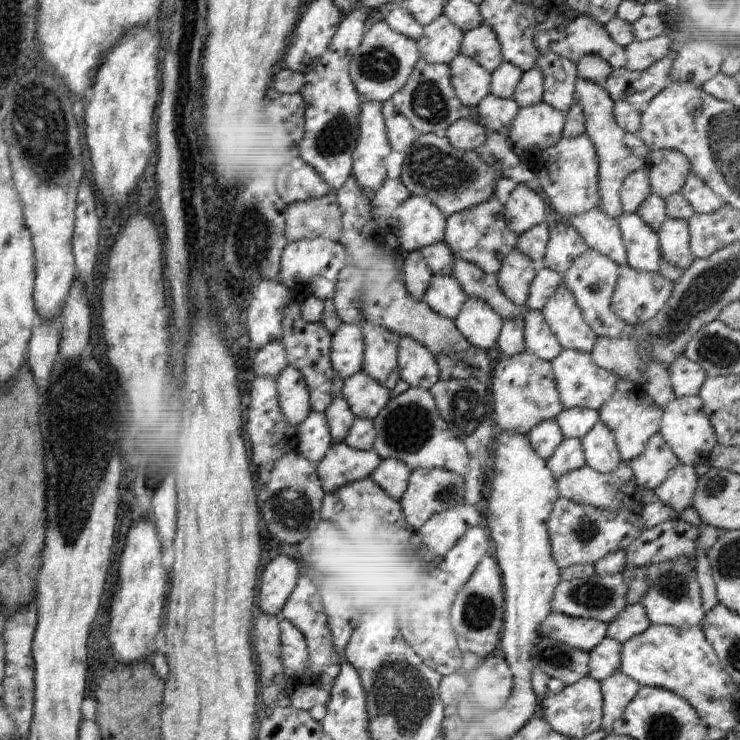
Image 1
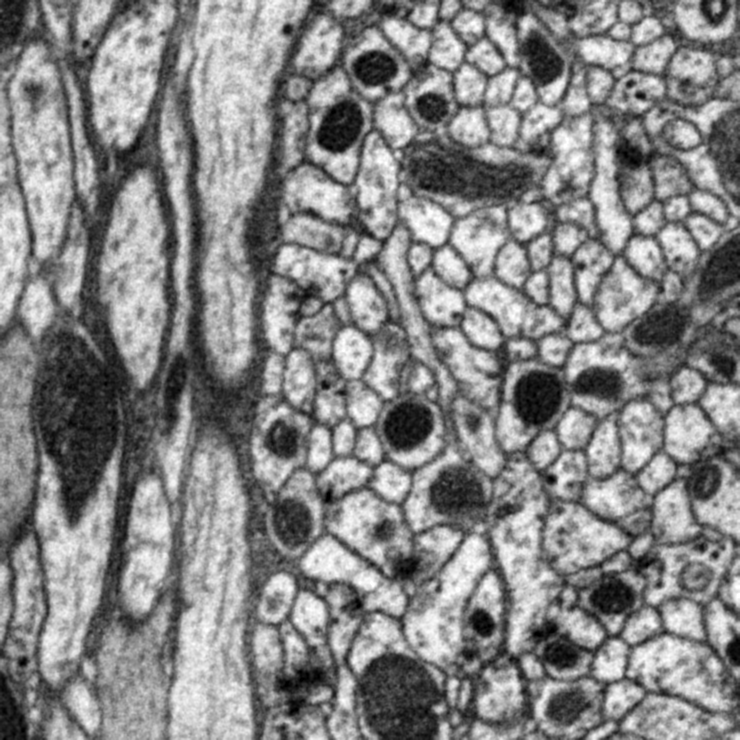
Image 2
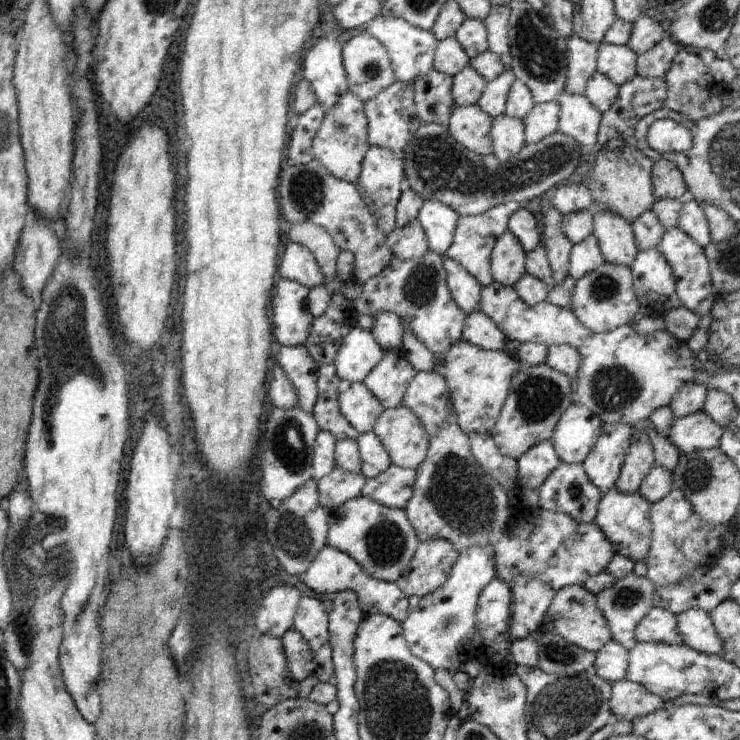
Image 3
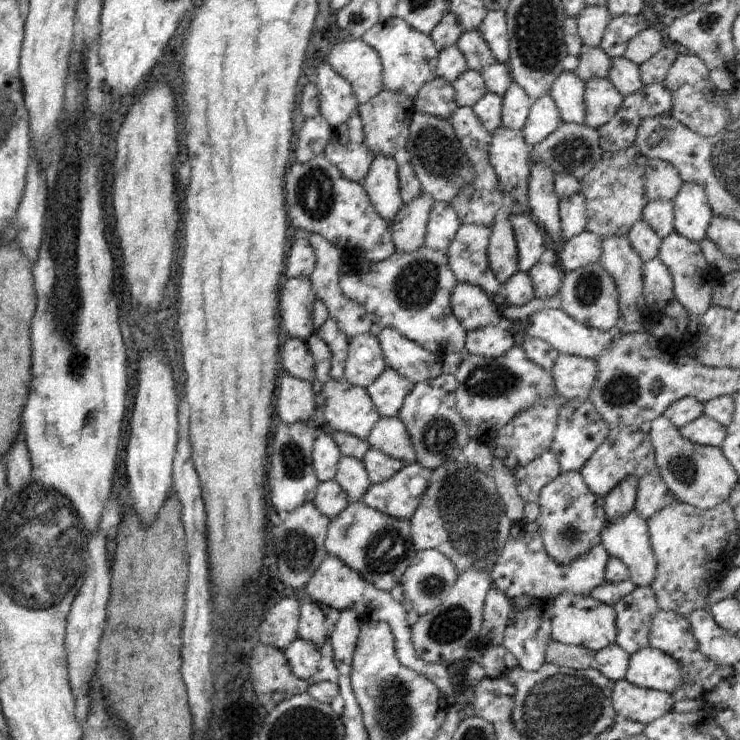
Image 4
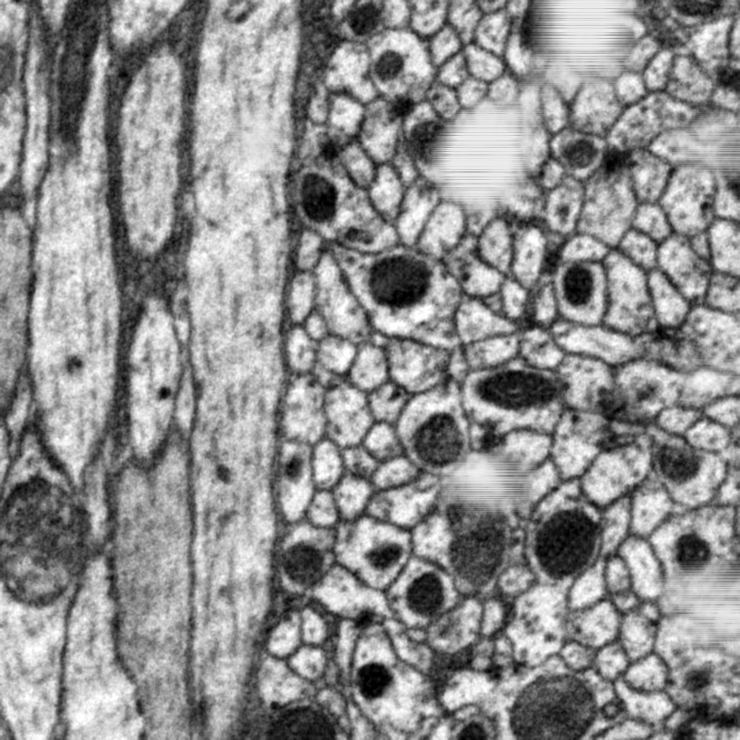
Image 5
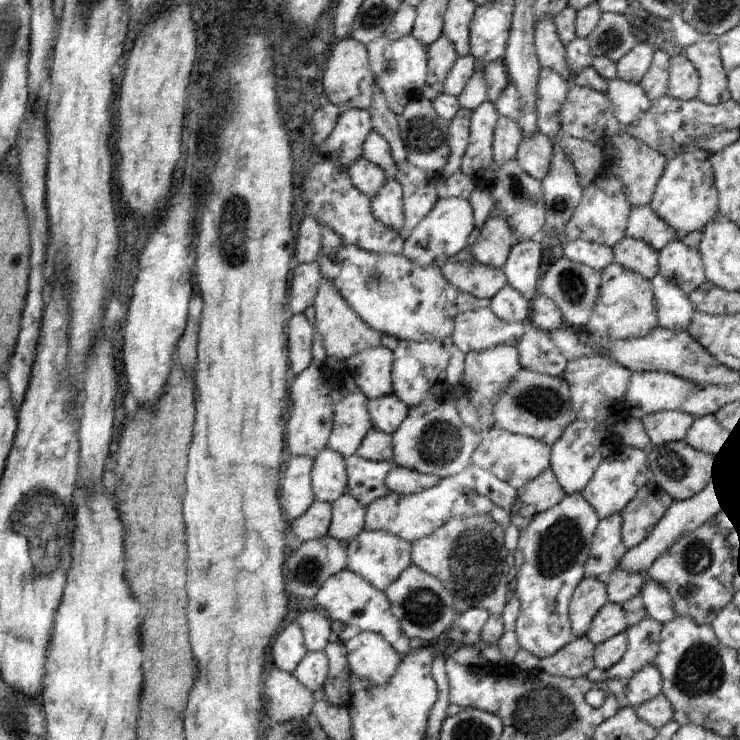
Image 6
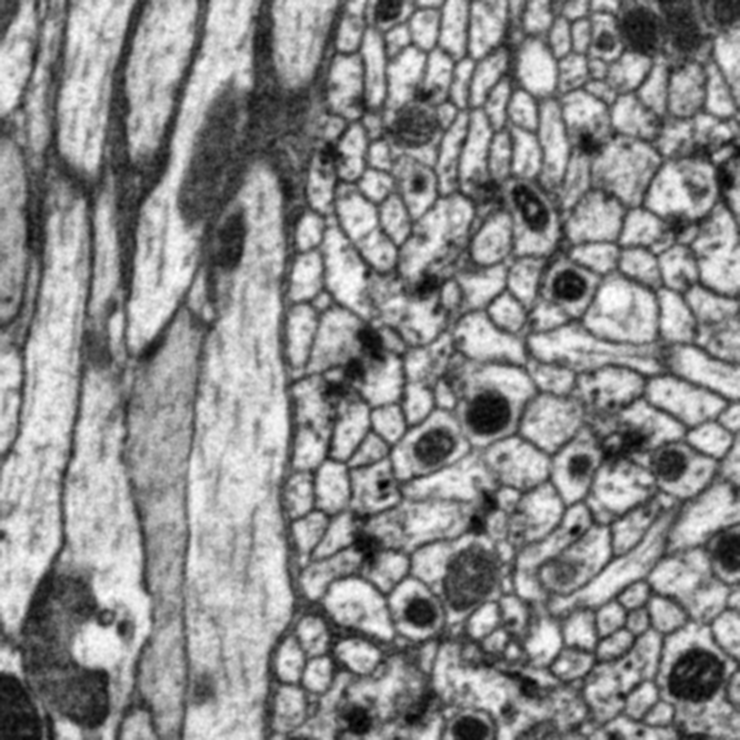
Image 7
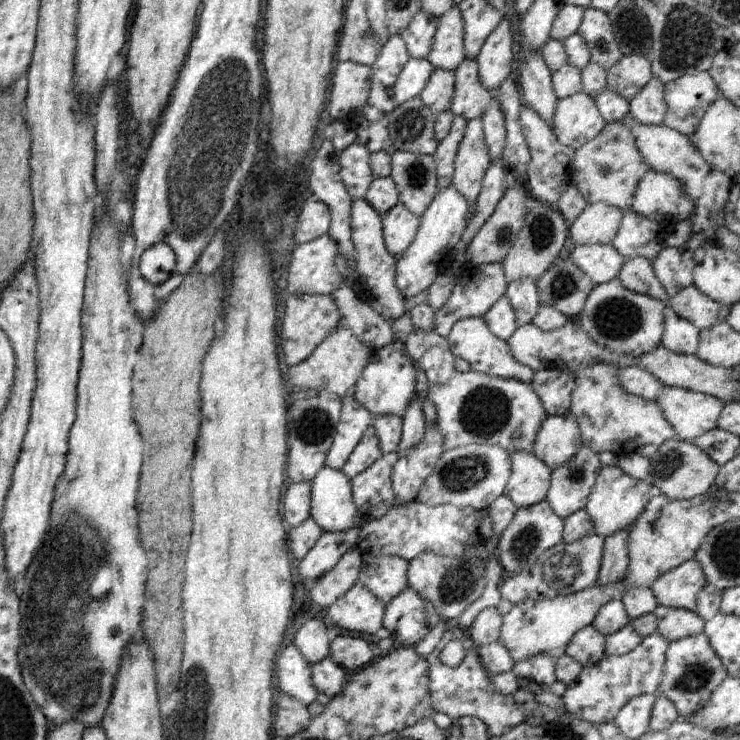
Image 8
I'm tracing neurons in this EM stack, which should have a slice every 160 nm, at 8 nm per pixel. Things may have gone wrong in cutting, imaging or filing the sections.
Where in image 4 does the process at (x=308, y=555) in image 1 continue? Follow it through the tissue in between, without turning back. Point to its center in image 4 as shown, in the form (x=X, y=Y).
(x=335, y=585)

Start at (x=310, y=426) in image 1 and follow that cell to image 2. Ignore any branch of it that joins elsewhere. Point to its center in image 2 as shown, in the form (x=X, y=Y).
(x=320, y=443)

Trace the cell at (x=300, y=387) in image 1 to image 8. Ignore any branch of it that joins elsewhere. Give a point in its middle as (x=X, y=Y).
(x=310, y=319)

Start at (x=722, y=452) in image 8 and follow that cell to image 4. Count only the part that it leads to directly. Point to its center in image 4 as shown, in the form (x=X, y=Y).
(x=705, y=431)

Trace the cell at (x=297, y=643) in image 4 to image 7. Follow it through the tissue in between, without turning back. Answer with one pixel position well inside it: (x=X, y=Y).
(x=319, y=674)

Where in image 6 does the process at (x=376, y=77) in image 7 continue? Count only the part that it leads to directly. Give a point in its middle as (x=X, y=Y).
(x=386, y=123)

